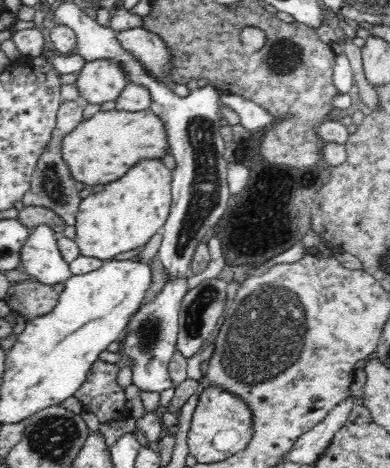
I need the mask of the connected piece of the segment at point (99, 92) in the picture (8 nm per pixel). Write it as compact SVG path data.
M105 58L86 61L74 84L79 90L79 101L101 105L106 101L116 101L127 83L121 64Z

